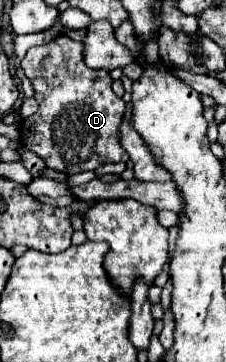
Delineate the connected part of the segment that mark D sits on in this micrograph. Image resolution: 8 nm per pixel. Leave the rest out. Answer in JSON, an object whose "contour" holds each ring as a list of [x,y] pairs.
{"contour":[[[66,35],[52,39],[46,45],[30,47],[20,67],[30,79],[34,89],[34,99],[38,101],[38,111],[20,123],[22,143],[44,159],[46,167],[74,175],[80,171],[98,169],[102,163],[126,163],[128,153],[120,145],[120,125],[124,119],[124,99],[112,91],[112,77],[104,69],[91,69],[82,59],[84,43],[72,41]]]}

